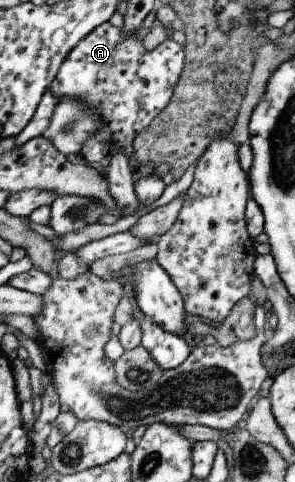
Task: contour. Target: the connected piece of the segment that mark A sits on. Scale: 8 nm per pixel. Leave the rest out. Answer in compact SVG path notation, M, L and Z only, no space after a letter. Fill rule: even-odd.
M109 21L100 24L69 51L59 67L57 76L50 84L49 89L53 91L55 98L77 97L86 105L97 107L102 114L104 125L79 149L79 153L85 157L89 165L109 155L113 147L121 147L123 150L133 144L136 136L148 128L173 96L184 67L185 45L171 37L157 45L152 52L147 52L143 47L143 34L144 32L124 35L119 27L112 26Z

